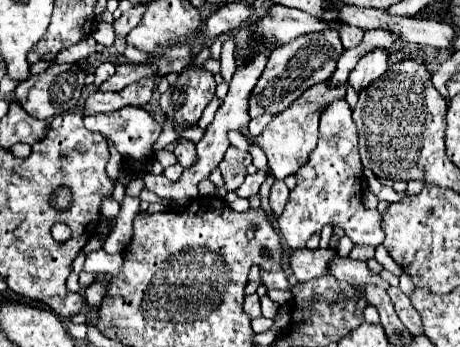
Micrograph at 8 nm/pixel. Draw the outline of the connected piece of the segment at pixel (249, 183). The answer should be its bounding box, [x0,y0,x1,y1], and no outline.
[235,171,265,199]

